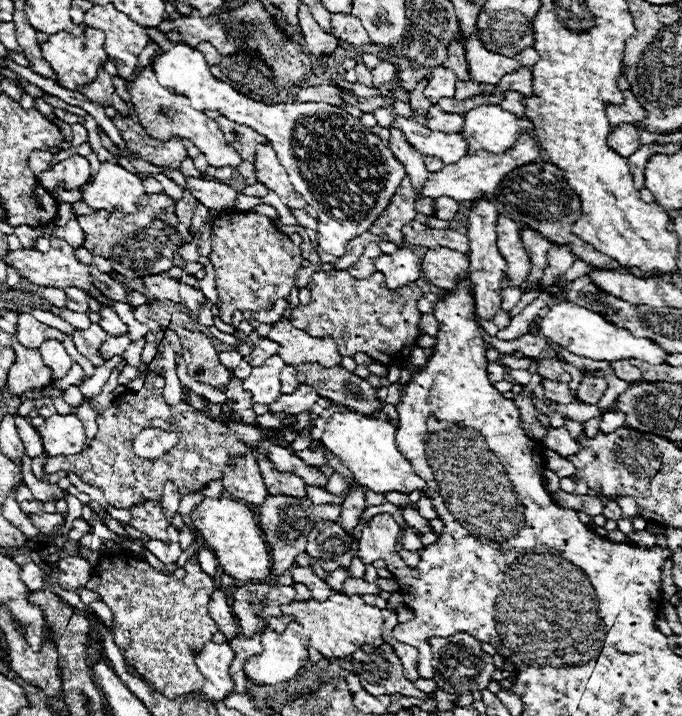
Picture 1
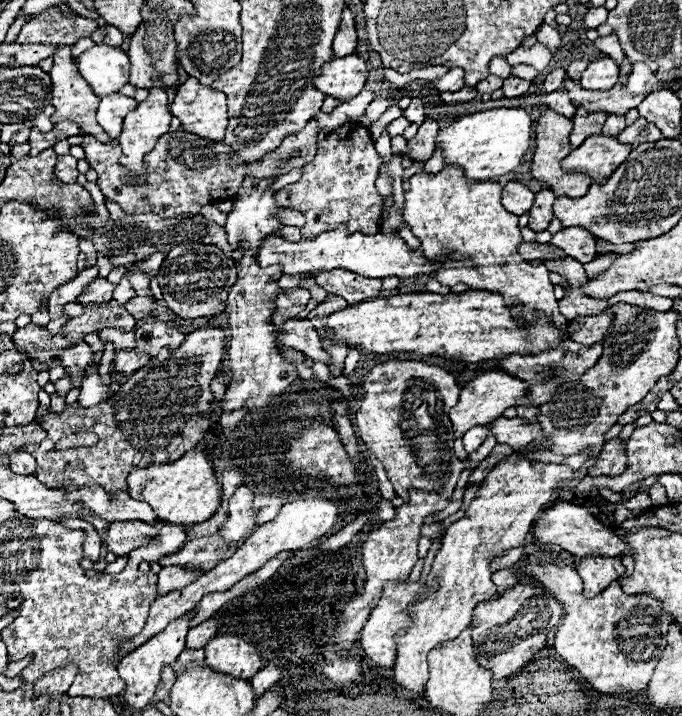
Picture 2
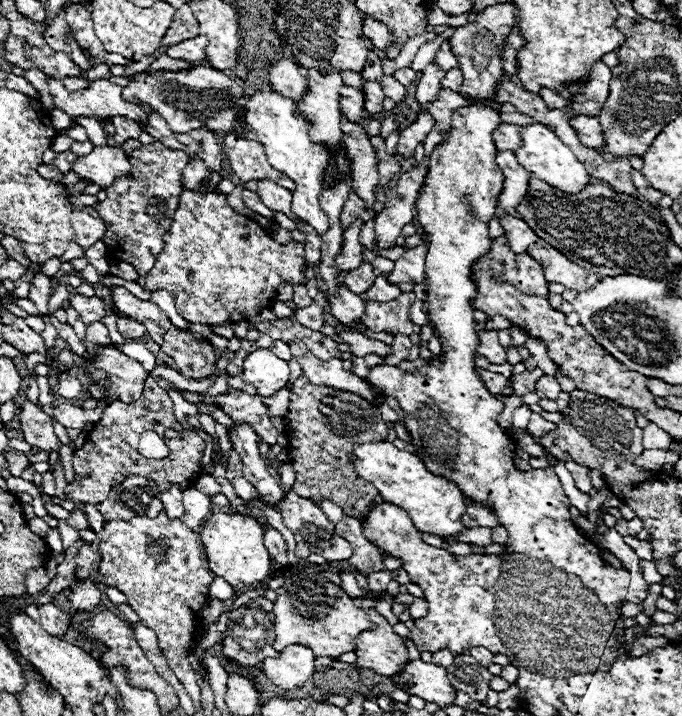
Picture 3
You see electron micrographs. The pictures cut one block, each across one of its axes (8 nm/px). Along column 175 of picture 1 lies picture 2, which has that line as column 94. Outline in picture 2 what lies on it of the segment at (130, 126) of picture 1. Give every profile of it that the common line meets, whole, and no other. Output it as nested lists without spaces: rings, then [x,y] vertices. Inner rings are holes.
[[[310,120],[300,132],[288,134],[282,144],[274,150],[264,154],[264,160],[230,166],[232,148],[224,142],[204,142],[202,138],[179,129],[176,132],[164,134],[152,152],[144,156],[146,164],[146,184],[122,184],[122,176],[128,174],[120,160],[120,146],[118,144],[102,144],[92,136],[82,136],[82,148],[86,152],[86,160],[90,168],[98,172],[98,186],[102,188],[104,196],[118,202],[124,212],[158,212],[160,216],[178,216],[178,214],[200,214],[200,208],[206,204],[216,204],[230,200],[238,194],[244,178],[272,178],[272,162],[278,164],[280,174],[288,174],[294,168],[302,168],[302,164],[314,160],[316,156],[316,134],[318,126]]]

